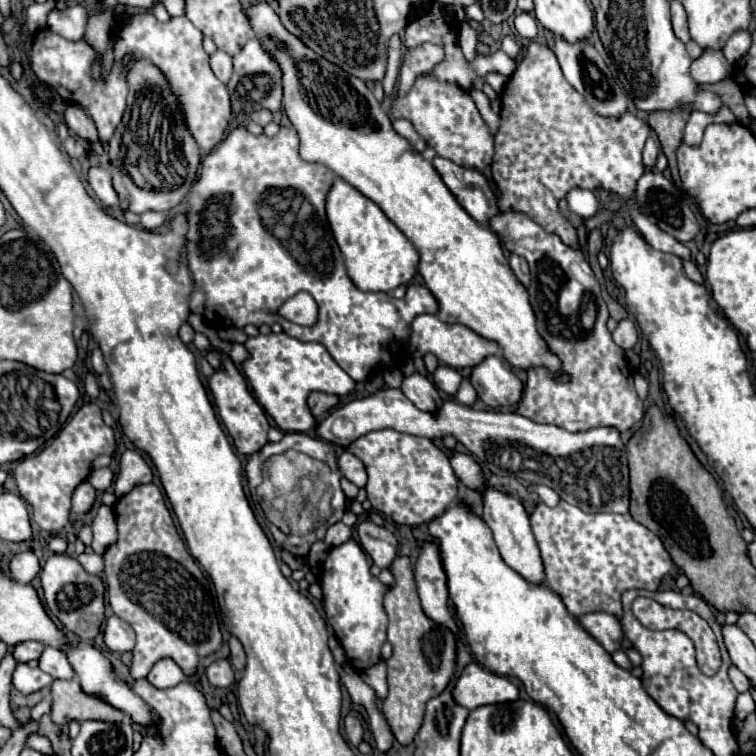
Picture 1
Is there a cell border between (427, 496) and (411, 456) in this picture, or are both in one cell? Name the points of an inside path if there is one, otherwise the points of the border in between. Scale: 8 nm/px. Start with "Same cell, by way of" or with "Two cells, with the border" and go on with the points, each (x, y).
Same cell, by way of (415, 479)

